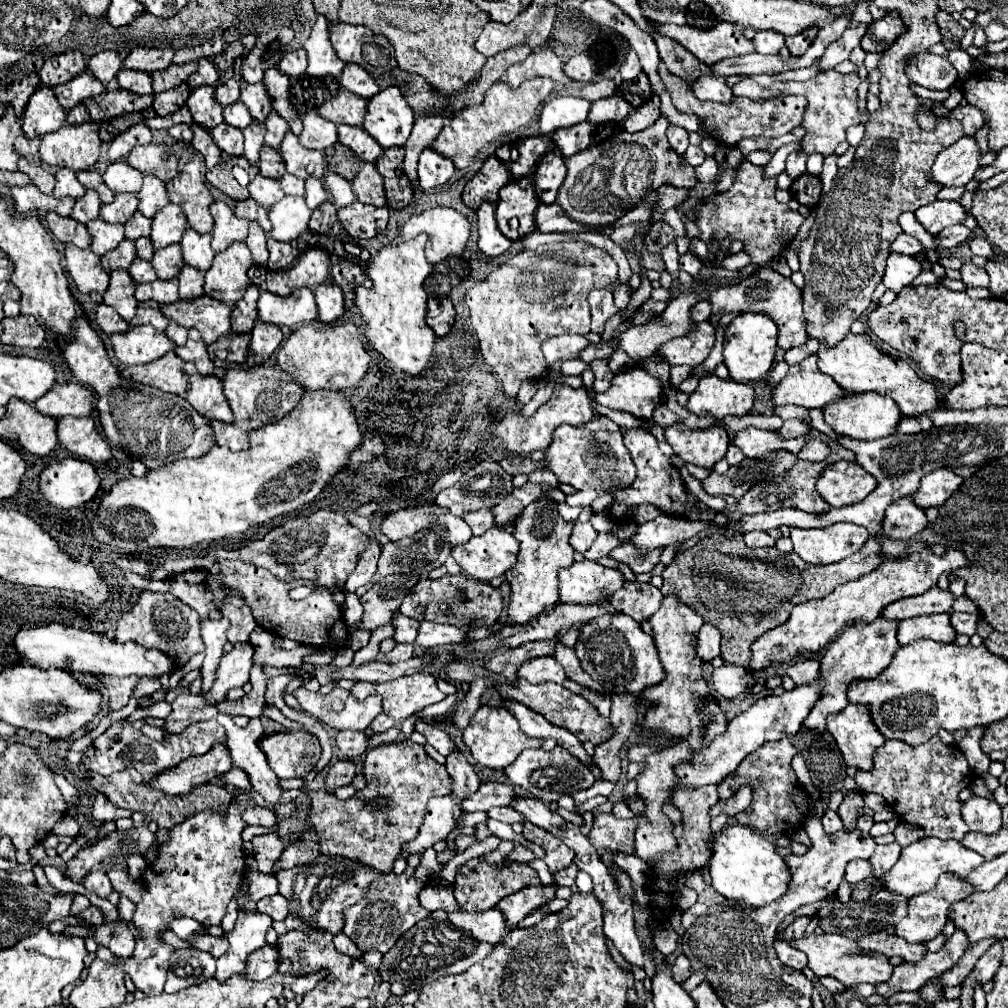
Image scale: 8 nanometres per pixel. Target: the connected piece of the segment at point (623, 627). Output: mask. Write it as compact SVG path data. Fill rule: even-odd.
M626 614L620 616L600 616L580 628L580 638L576 642L576 654L584 672L588 672L596 682L604 686L610 694L642 694L644 688L660 684L666 672L660 664L654 638L642 632L640 624Z

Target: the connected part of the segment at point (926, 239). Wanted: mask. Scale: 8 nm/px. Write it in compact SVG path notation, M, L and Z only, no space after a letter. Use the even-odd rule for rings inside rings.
M902 212L902 214L898 216L898 222L900 222L900 228L902 228L906 234L918 238L924 248L928 248L928 250L934 250L934 248L936 248L936 246L934 246L934 236L930 236L930 234L918 224L918 220L914 218L912 212Z

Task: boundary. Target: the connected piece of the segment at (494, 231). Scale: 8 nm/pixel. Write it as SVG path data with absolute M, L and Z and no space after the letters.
M484 202L478 212L478 248L486 256L498 256L510 248L510 240L498 230L498 224L494 220L494 204Z

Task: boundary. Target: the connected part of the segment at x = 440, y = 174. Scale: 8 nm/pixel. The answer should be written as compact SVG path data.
M426 148L422 152L420 162L418 162L418 176L420 176L420 186L424 190L446 184L454 172L456 172L456 168L454 168L452 160L440 156L438 152L434 152L430 148Z

